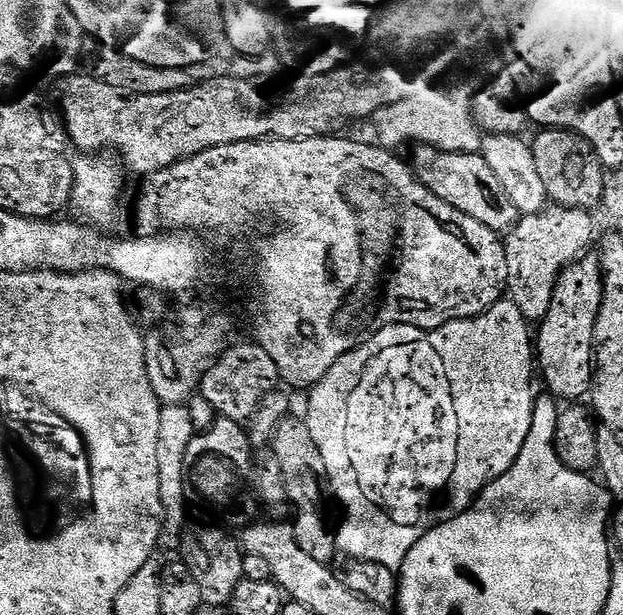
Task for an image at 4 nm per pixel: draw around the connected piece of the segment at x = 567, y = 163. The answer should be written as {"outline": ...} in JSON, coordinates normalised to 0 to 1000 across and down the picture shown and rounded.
{"outline":[[[878,210],[865,216],[852,233],[862,283],[876,307],[880,325],[905,341],[953,345],[961,338],[966,314],[974,299],[970,273],[953,254],[936,249],[931,231],[912,215]]]}

